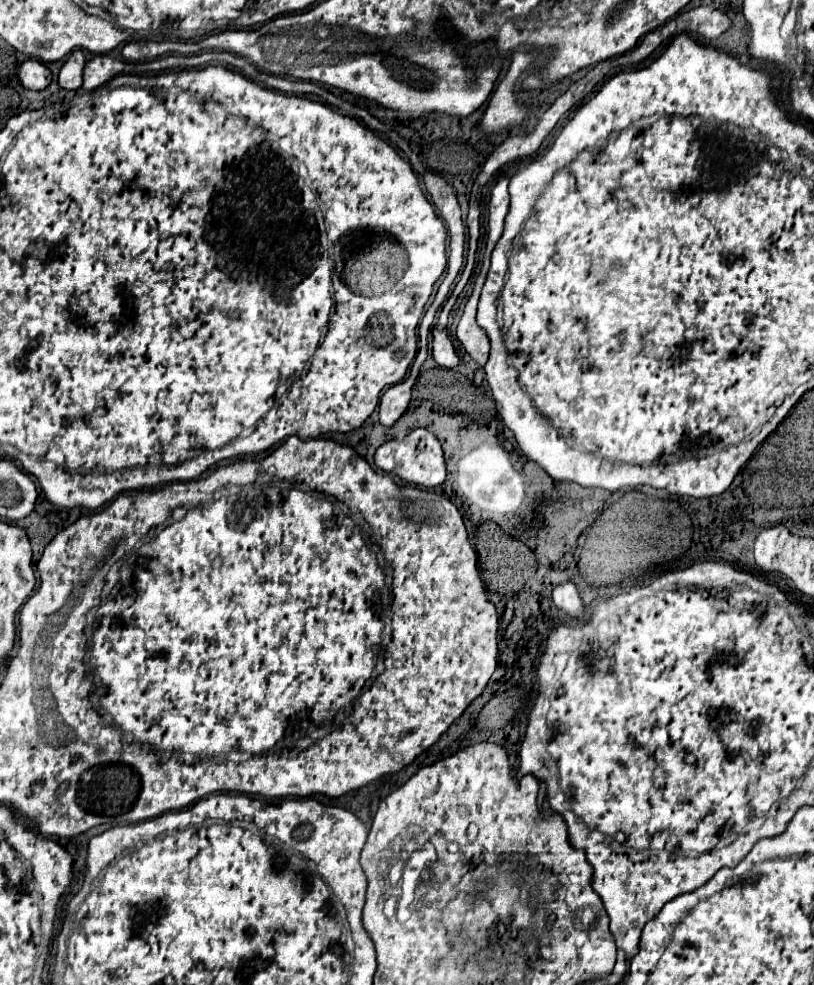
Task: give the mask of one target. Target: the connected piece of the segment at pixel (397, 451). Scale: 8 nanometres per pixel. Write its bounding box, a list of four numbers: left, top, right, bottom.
[374,429,446,489]

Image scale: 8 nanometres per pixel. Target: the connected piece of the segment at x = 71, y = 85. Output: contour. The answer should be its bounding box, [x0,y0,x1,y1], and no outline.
[58,49,84,89]

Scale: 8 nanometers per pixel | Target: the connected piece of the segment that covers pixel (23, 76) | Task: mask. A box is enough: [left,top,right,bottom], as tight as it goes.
[18,59,52,91]

